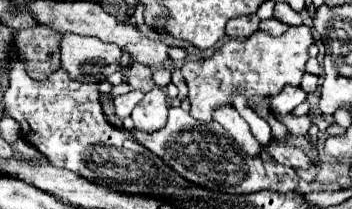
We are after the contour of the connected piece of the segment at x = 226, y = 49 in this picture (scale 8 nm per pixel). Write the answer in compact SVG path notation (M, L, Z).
M298 25L290 27L280 37L256 31L246 39L230 39L208 59L186 61L182 65L182 75L190 91L190 115L198 121L214 121L214 111L224 105L232 105L234 95L274 97L286 85L298 87L302 75L306 73L304 65L308 61L308 47L312 43L312 29L308 25Z

